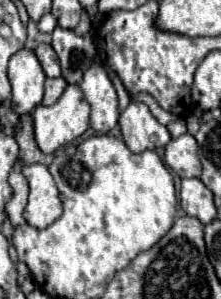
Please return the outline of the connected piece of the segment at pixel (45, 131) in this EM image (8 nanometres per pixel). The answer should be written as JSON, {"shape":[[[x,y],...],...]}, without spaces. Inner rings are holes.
{"shape":[[[67,85],[63,95],[53,105],[49,107],[37,105],[33,111],[33,119],[35,119],[35,139],[39,149],[43,153],[55,153],[59,147],[65,147],[73,139],[81,137],[89,127],[89,107],[87,101],[83,99],[83,91],[79,89],[79,85]]]}

